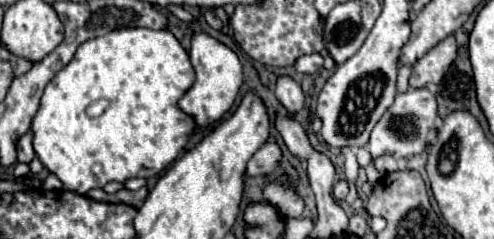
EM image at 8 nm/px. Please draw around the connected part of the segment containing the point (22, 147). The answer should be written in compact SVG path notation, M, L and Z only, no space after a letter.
M27 132L27 134L23 134L19 138L19 142L17 142L17 158L19 158L19 162L29 164L35 158L35 152L33 152L33 146L31 146L31 138L33 138L31 132Z

